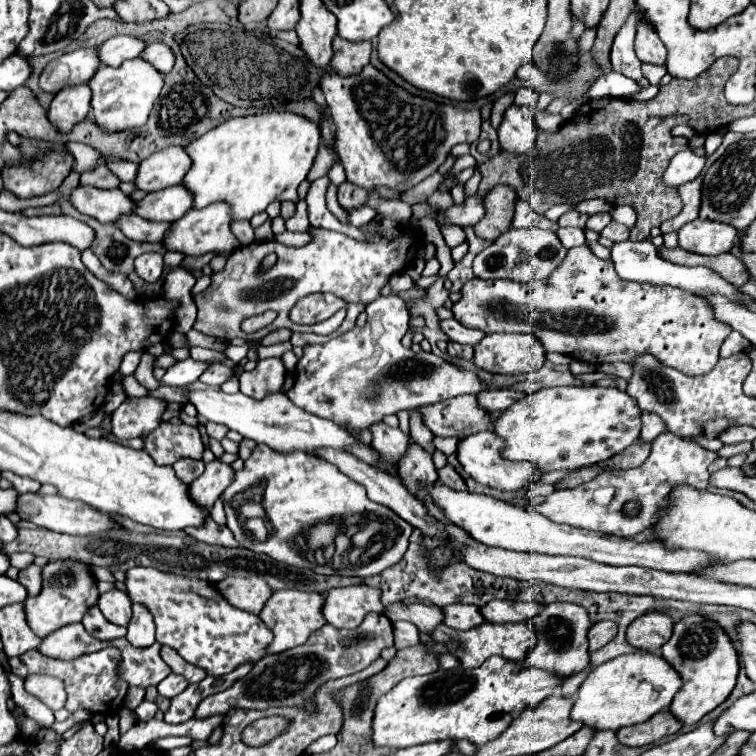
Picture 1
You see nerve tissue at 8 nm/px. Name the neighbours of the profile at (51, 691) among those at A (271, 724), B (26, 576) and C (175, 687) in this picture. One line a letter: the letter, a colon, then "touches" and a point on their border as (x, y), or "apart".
A: apart
B: apart
C: apart

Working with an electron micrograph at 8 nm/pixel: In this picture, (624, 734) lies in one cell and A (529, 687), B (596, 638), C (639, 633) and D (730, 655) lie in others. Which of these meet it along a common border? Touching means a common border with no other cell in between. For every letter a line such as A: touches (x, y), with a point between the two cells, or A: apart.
A: apart
B: apart
C: apart
D: touches (675, 717)

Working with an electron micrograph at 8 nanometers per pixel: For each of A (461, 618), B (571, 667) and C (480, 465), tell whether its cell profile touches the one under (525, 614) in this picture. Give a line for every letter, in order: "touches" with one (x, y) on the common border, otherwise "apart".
A: touches (481, 615)
B: touches (537, 613)
C: apart

